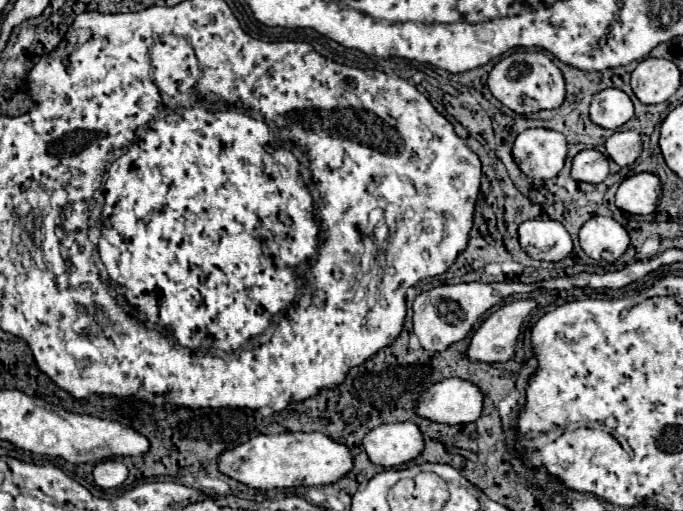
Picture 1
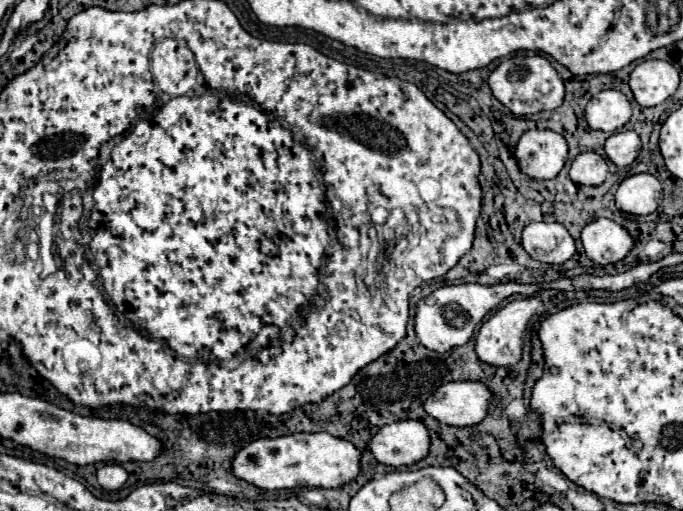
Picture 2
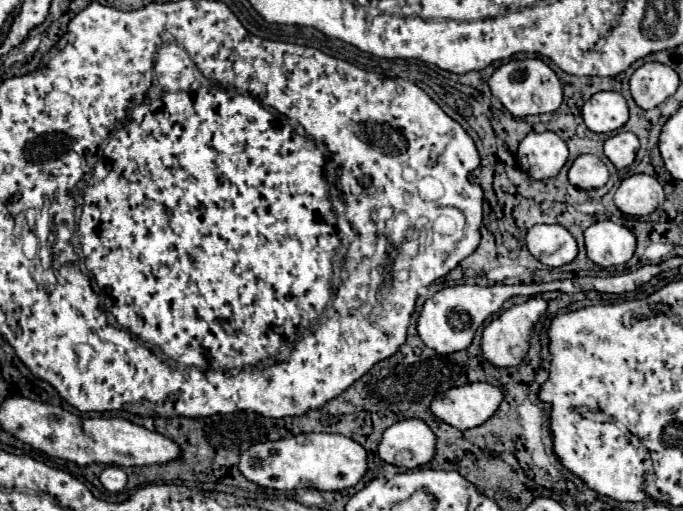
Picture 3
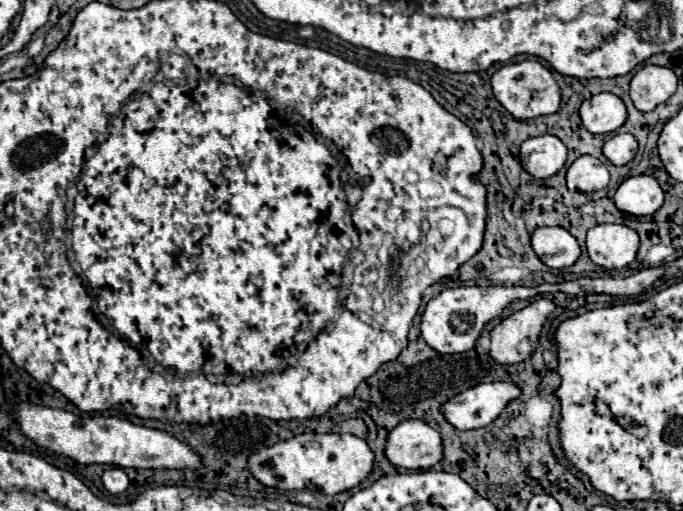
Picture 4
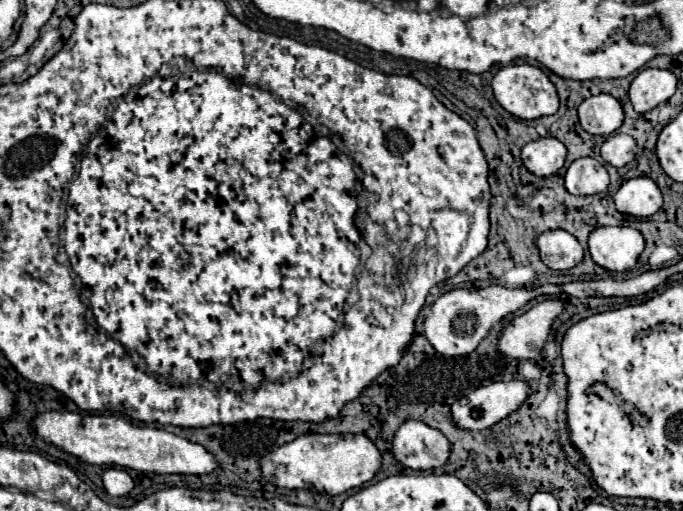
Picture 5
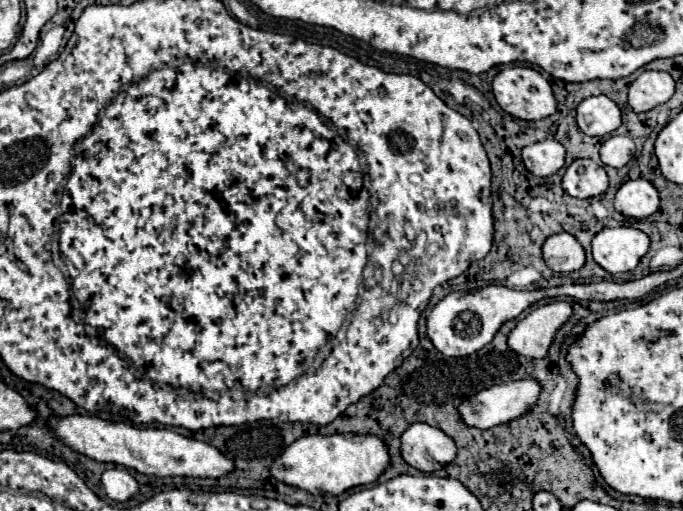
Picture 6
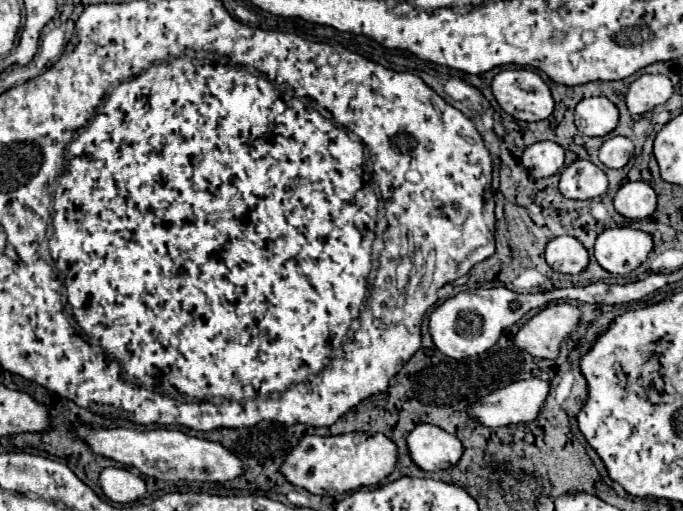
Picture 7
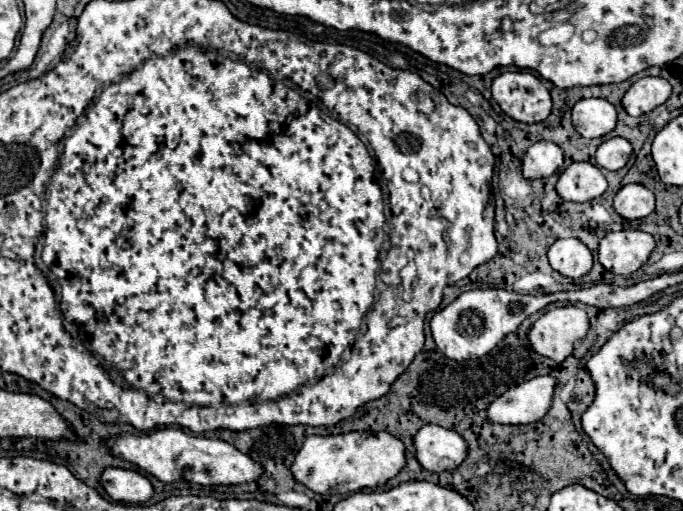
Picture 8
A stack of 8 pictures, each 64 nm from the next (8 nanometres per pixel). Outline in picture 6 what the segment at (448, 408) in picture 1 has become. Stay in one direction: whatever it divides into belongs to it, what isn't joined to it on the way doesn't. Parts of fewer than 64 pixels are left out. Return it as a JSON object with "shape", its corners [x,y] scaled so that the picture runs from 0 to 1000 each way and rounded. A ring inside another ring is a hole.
{"shape":[[[755,744],[755,748],[741,748],[741,751],[729,751],[712,763],[703,763],[700,771],[688,775],[685,783],[679,783],[671,795],[671,810],[676,818],[676,826],[682,834],[691,838],[723,838],[729,830],[741,830],[758,814],[764,814],[785,783],[791,771],[791,751],[785,744]]]}

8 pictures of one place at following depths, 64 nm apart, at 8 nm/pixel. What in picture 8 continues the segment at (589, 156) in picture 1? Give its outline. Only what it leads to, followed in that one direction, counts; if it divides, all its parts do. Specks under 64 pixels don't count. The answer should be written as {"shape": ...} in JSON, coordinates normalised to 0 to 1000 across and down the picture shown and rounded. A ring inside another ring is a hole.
{"shape":[[[837,317],[814,360],[817,380],[835,395],[861,395],[887,376],[887,348],[864,317]]]}

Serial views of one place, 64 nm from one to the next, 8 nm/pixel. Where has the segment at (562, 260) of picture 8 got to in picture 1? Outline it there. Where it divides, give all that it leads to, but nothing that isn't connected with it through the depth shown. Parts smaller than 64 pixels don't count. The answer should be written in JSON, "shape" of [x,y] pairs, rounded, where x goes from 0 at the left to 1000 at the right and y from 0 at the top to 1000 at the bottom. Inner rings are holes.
{"shape":[[[770,431],[758,442],[758,470],[782,509],[817,513],[837,493],[837,466],[820,434]]]}

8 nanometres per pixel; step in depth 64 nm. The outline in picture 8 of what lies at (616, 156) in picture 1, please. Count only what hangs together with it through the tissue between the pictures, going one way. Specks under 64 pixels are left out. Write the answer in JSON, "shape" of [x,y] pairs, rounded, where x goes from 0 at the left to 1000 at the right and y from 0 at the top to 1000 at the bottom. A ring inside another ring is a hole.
{"shape":[[[905,266],[878,282],[873,297],[873,317],[887,333],[908,333],[922,313],[922,301],[925,301],[925,282],[917,270]]]}

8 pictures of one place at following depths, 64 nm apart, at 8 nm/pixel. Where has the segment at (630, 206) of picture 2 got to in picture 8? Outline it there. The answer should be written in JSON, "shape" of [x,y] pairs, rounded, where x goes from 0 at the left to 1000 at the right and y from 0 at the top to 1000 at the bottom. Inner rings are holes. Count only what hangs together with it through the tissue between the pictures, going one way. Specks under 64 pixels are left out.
{"shape":[[[917,360],[899,384],[899,411],[917,431],[937,431],[958,415],[958,380],[940,360]]]}

